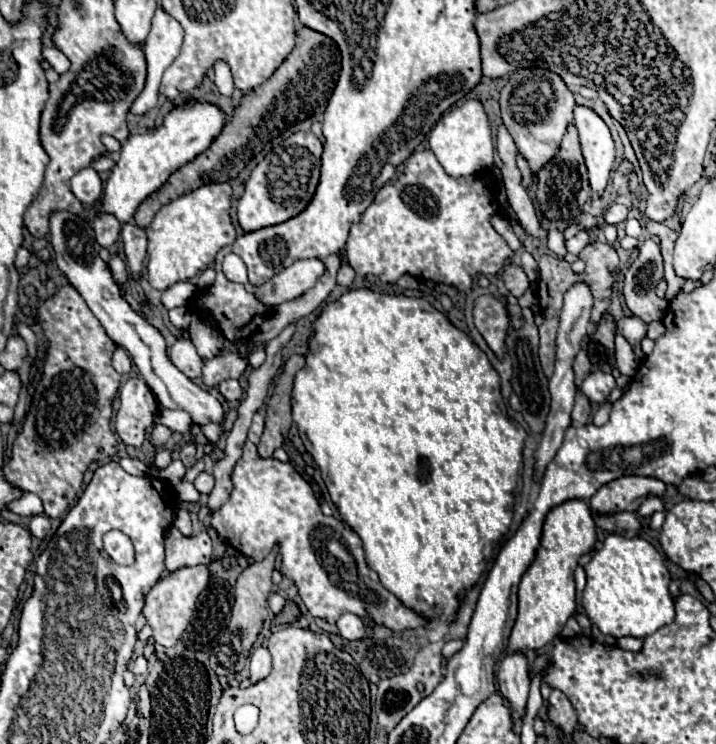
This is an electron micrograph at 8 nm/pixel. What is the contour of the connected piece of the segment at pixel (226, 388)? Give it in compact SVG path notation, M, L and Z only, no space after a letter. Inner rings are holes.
M224 380L224 382L218 384L218 390L220 390L220 394L222 394L228 402L240 402L242 396L244 396L238 380Z

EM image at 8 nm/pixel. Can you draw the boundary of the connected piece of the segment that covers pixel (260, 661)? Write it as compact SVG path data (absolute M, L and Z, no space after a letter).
M260 646L254 650L254 654L250 656L250 680L252 682L258 682L262 678L266 678L272 670L272 658L270 658L270 652Z

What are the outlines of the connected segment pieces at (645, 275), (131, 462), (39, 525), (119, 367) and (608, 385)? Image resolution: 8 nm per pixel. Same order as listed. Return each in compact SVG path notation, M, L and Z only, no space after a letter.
M646 240L640 246L640 254L634 264L628 268L624 278L624 300L634 316L644 322L662 320L664 310L668 308L666 298L658 298L654 288L658 280L664 276L662 272L662 254L654 240Z
M130 457L122 458L119 464L126 472L135 476L142 476L149 473L149 467L138 459Z
M37 515L34 516L33 518L35 519L32 519L30 522L29 532L33 537L42 540L48 535L51 529L51 521L50 519L45 519L49 518L45 515Z
M116 348L112 364L114 364L116 372L120 372L120 374L128 374L132 370L132 360L130 360L130 356L126 356L126 352L122 348Z
M592 372L584 382L582 382L582 392L590 398L590 402L602 404L608 400L608 394L612 392L612 388L616 386L614 376L612 374L604 374L604 372Z

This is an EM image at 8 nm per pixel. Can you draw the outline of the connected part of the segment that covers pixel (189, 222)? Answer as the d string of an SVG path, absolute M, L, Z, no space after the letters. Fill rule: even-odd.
M206 184L198 190L184 194L158 210L152 224L146 228L148 234L148 282L156 290L190 280L192 276L206 270L220 248L236 240L236 228L230 218L232 188L230 184Z

